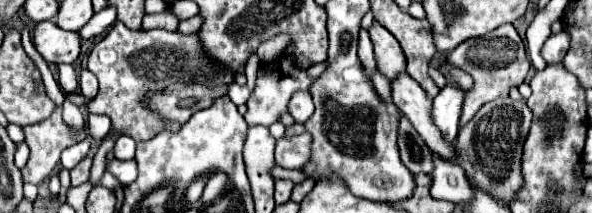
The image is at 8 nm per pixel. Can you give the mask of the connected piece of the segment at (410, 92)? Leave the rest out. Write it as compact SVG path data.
M403 73L403 77L395 77L395 81L391 81L391 93L393 93L393 103L405 113L411 125L419 131L427 147L445 159L455 159L453 143L447 145L439 129L433 125L433 119L431 119L433 101L429 101L423 89L419 89L419 83L411 79L407 73Z

